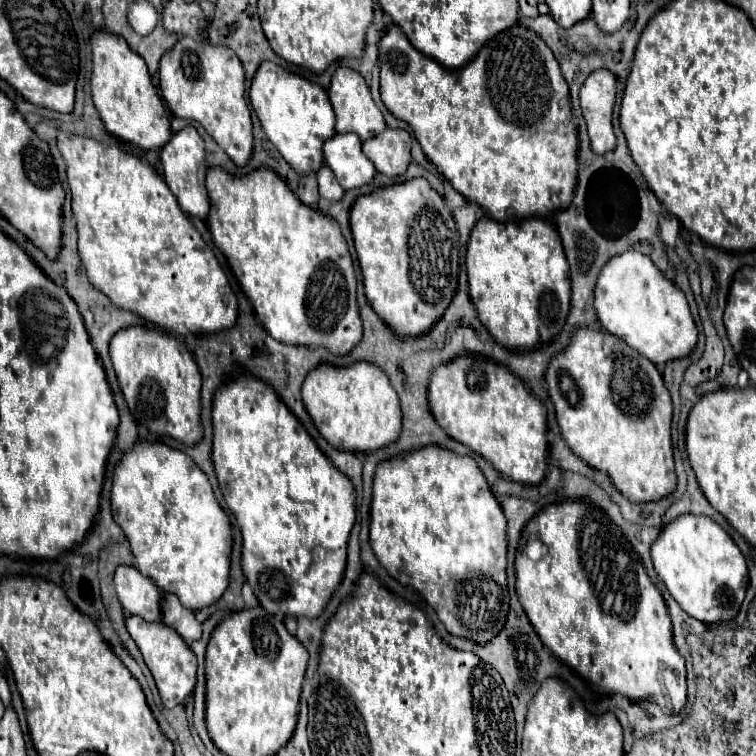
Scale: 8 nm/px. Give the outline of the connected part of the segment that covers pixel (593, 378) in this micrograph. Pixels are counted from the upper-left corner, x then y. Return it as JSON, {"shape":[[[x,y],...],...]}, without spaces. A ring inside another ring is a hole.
{"shape":[[[574,327],[570,343],[564,351],[556,353],[544,373],[548,395],[556,409],[556,421],[562,439],[574,455],[584,459],[594,469],[606,471],[614,485],[624,493],[624,497],[646,503],[658,501],[674,491],[676,473],[672,459],[672,399],[664,387],[662,375],[656,365],[640,355],[636,349],[628,347],[622,339],[612,337],[608,331],[594,331],[588,327]]]}

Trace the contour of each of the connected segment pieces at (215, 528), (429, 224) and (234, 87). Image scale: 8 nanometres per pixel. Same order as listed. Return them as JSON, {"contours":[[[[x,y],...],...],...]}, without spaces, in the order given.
{"contours":[[[[140,439],[112,475],[112,513],[130,541],[136,567],[162,591],[178,595],[188,609],[200,609],[222,597],[228,587],[230,519],[218,505],[208,477],[182,451]]],[[[416,177],[404,183],[396,183],[396,185],[388,185],[388,187],[380,187],[368,195],[360,195],[352,207],[350,213],[350,227],[352,227],[352,237],[354,237],[354,245],[356,245],[356,253],[358,253],[358,261],[360,261],[360,269],[362,269],[362,277],[364,277],[364,289],[366,289],[366,297],[368,303],[372,305],[372,309],[380,315],[380,319],[384,319],[384,323],[388,323],[388,327],[400,337],[410,337],[410,335],[420,335],[426,333],[444,313],[444,309],[450,305],[454,293],[456,293],[456,285],[458,285],[458,231],[456,231],[456,223],[454,217],[450,213],[450,209],[446,207],[442,195],[438,191],[434,191],[430,187],[430,183],[424,177]]],[[[182,37],[160,61],[158,73],[170,111],[198,121],[236,165],[244,165],[252,153],[252,117],[244,99],[244,69],[236,53],[224,45]]]]}

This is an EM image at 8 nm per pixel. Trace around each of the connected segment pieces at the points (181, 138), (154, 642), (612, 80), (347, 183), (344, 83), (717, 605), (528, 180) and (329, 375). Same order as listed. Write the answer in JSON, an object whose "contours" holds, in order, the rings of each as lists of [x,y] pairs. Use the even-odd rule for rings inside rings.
{"contours":[[[[188,125],[182,131],[174,133],[172,139],[162,147],[160,161],[162,161],[162,169],[164,169],[164,181],[168,183],[174,197],[178,199],[180,209],[186,215],[206,219],[208,209],[210,209],[208,193],[206,193],[206,187],[204,187],[204,177],[206,177],[208,165],[206,165],[206,159],[204,159],[204,141],[198,135],[198,131],[192,125]]],[[[130,615],[126,619],[126,629],[128,629],[130,637],[134,639],[134,643],[138,645],[148,669],[152,671],[152,675],[156,679],[164,707],[172,709],[176,705],[182,705],[196,685],[196,655],[194,655],[194,651],[184,643],[184,639],[174,629],[170,629],[168,625],[164,625],[160,621],[146,623],[138,615]]],[[[594,71],[580,89],[580,107],[588,125],[590,147],[604,155],[616,147],[612,109],[616,101],[616,77],[610,71]]],[[[332,135],[332,139],[328,139],[328,143],[324,143],[324,163],[334,171],[338,183],[346,191],[370,183],[376,173],[370,159],[362,153],[362,141],[356,139],[356,135]]],[[[338,67],[332,75],[332,81],[330,81],[330,87],[328,87],[328,97],[330,97],[330,103],[334,107],[334,115],[336,115],[336,131],[338,133],[346,133],[346,131],[352,131],[356,133],[362,141],[370,139],[370,137],[376,137],[378,133],[384,131],[384,117],[380,113],[380,109],[376,107],[372,95],[370,95],[370,89],[364,81],[364,77],[350,69],[350,67]]],[[[684,513],[664,525],[650,547],[652,563],[676,603],[702,623],[724,623],[738,615],[748,587],[748,569],[734,539],[710,517]]],[[[390,23],[384,29],[378,49],[380,49],[380,69],[382,69],[380,71],[380,93],[382,93],[384,105],[396,119],[402,119],[410,125],[410,129],[414,131],[414,137],[422,145],[424,155],[436,165],[436,169],[452,183],[452,187],[458,193],[462,193],[468,201],[478,203],[492,219],[498,219],[498,221],[512,221],[512,219],[522,219],[522,217],[544,217],[556,209],[564,209],[570,205],[572,195],[574,195],[576,175],[578,175],[578,161],[576,161],[578,135],[576,135],[576,125],[574,125],[572,107],[570,107],[570,93],[568,93],[568,85],[562,77],[560,65],[554,59],[550,47],[532,29],[524,27],[524,23],[518,23],[518,25],[498,33],[496,37],[486,41],[482,45],[482,49],[474,55],[474,59],[470,59],[459,71],[448,69],[448,67],[432,61],[430,57],[422,55],[420,51],[416,51],[412,47],[412,43],[408,43],[408,37],[404,35],[404,31],[400,31],[400,27],[396,27],[396,23]]],[[[352,363],[348,367],[320,365],[312,369],[302,385],[302,401],[322,437],[340,451],[370,453],[400,435],[400,403],[386,373],[374,363]]]]}

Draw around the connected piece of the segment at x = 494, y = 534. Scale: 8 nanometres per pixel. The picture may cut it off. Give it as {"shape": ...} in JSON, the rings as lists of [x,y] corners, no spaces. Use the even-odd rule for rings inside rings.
{"shape":[[[428,445],[382,461],[374,473],[370,545],[380,565],[396,581],[412,585],[424,595],[452,635],[488,643],[502,629],[510,601],[506,587],[506,519],[472,457]]]}

